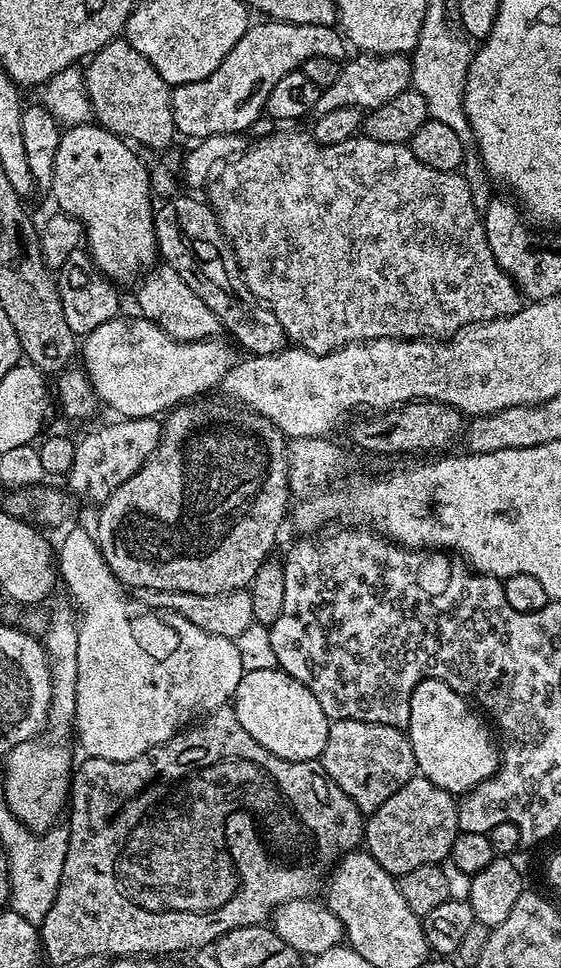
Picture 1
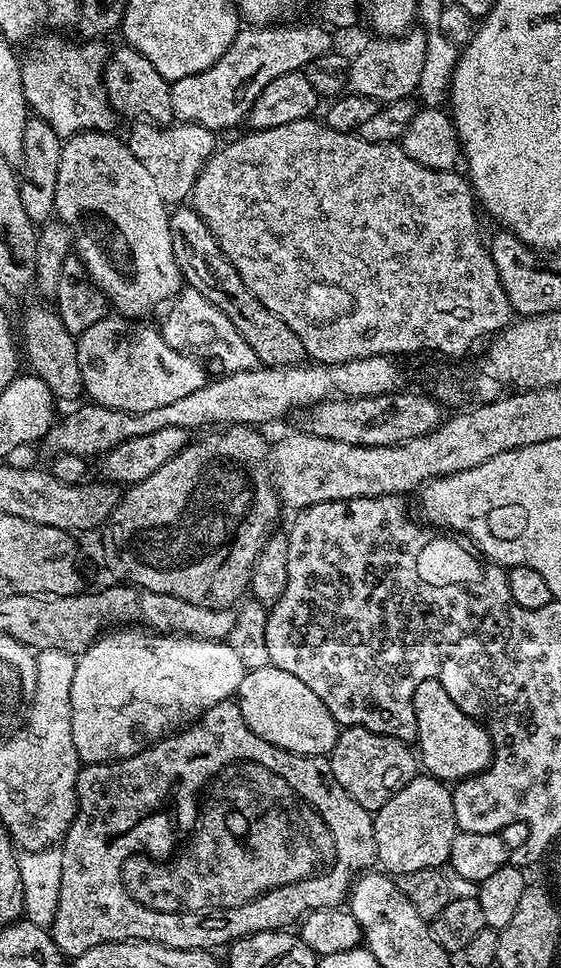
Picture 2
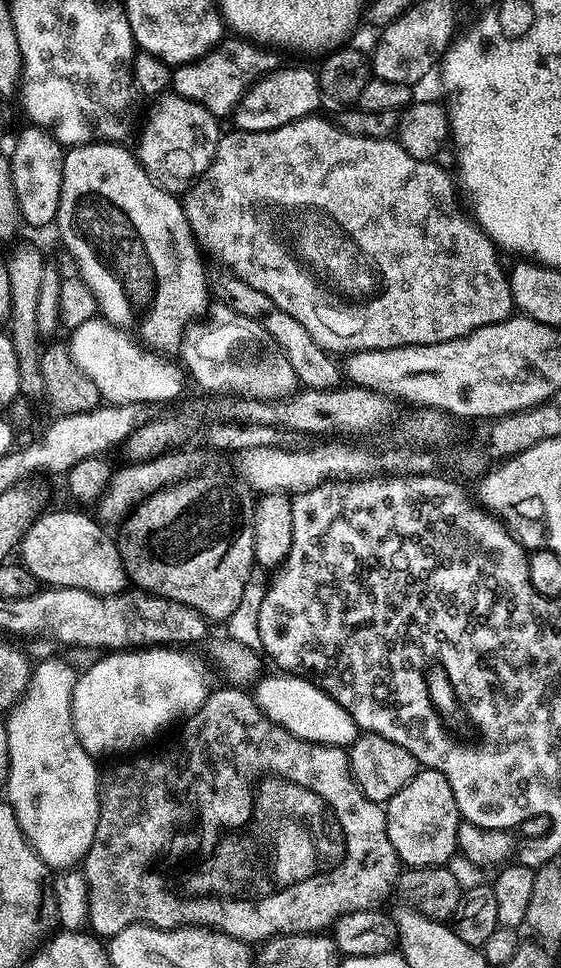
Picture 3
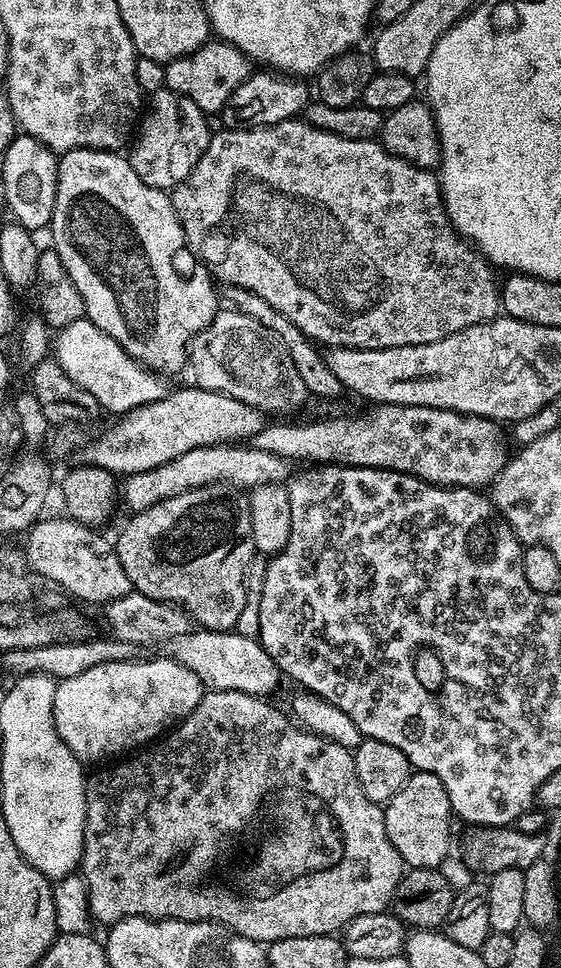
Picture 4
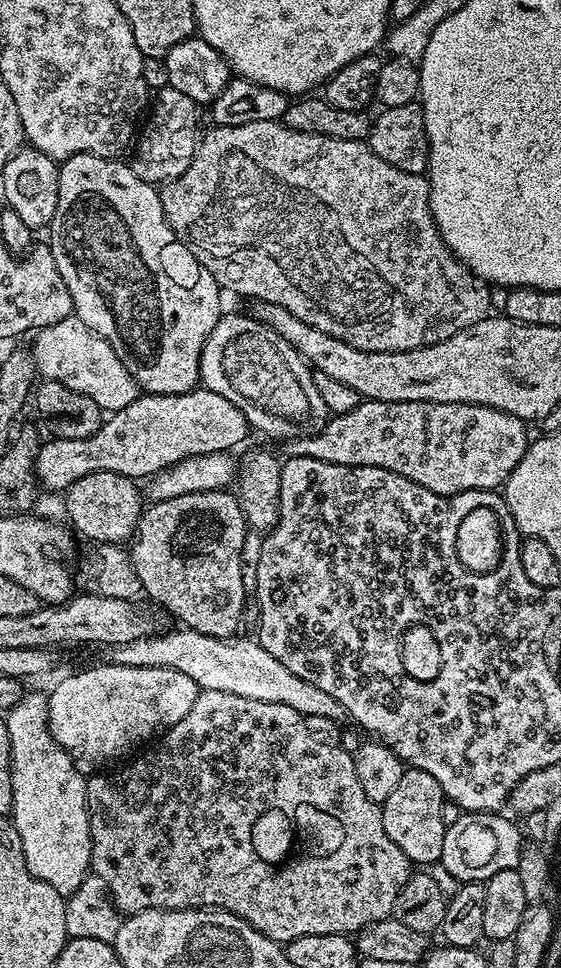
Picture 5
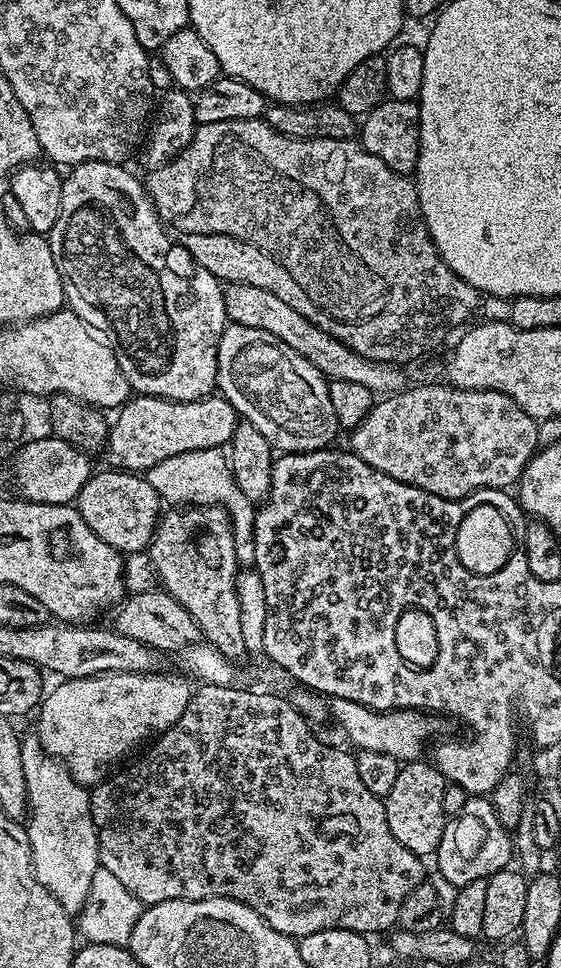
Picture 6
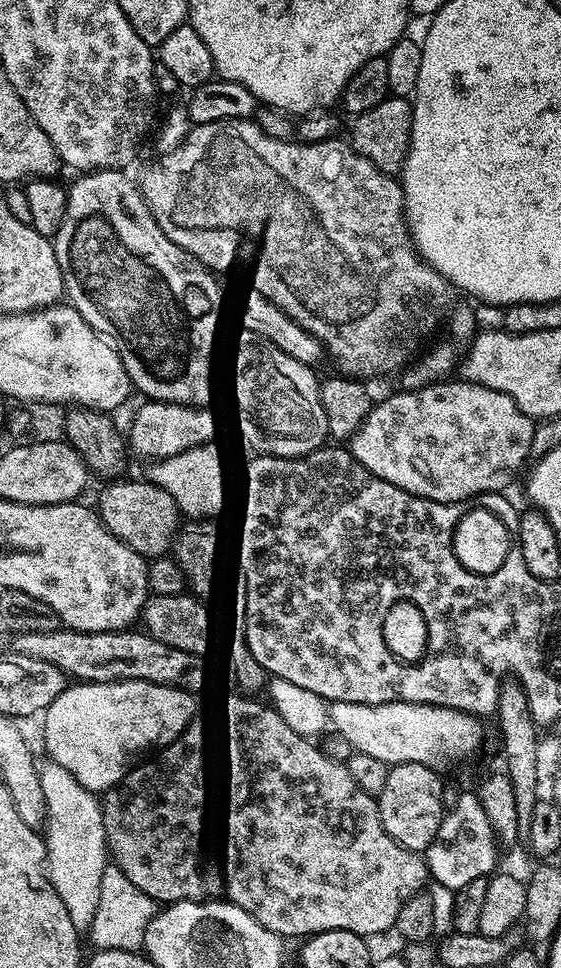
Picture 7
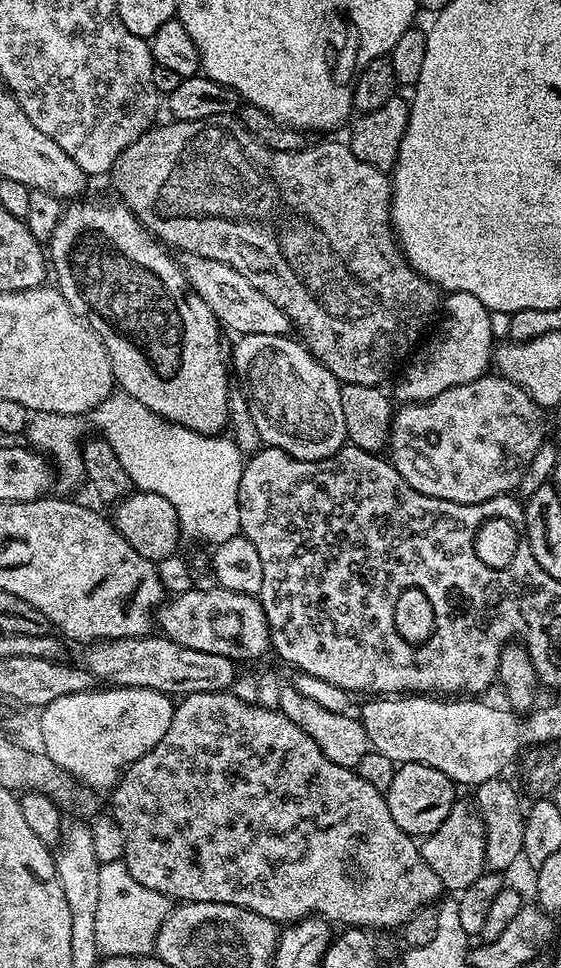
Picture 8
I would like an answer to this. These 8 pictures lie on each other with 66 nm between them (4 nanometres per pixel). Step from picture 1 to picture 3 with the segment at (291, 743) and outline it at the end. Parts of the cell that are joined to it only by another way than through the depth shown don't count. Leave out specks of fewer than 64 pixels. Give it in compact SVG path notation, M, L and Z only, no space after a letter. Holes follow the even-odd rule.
M282 672L264 677L256 686L254 701L267 720L292 736L311 744L348 748L360 735L360 729L346 710L310 680Z

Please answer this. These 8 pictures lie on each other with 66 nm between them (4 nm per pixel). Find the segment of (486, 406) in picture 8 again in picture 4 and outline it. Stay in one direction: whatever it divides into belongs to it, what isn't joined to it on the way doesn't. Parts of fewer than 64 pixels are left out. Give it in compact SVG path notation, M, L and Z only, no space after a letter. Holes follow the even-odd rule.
M382 404L371 410L372 416L364 416L361 420L328 420L325 424L268 422L262 430L258 430L258 434L251 437L250 444L258 450L266 450L266 454L274 454L289 462L320 460L316 462L337 462L358 468L390 468L393 472L407 472L409 476L417 476L428 484L442 488L483 489L491 485L510 459L505 429L503 432L500 429L503 427L490 418L471 416L445 408L409 404Z

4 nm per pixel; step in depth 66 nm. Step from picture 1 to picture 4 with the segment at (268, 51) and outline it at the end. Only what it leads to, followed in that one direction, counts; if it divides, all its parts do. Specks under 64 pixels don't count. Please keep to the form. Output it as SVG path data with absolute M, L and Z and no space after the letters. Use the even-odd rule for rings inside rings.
M219 38L209 39L198 50L164 65L164 87L190 98L205 114L223 113L226 102L250 75L250 61L242 50Z

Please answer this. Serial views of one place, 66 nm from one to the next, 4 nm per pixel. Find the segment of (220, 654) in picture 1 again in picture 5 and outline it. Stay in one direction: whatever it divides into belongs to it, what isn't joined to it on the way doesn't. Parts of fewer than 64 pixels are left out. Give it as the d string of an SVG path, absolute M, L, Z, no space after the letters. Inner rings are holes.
M105 662L58 681L56 689L47 693L48 729L54 742L67 750L77 768L96 770L99 764L135 753L157 734L182 722L200 691L189 675L178 670L131 668Z

